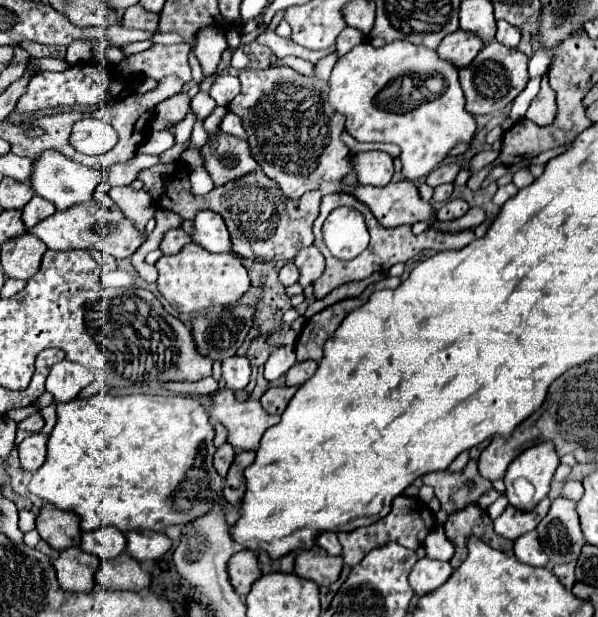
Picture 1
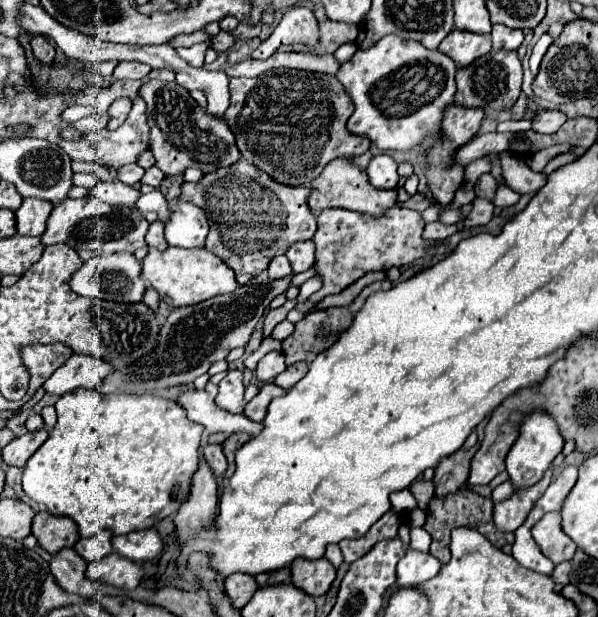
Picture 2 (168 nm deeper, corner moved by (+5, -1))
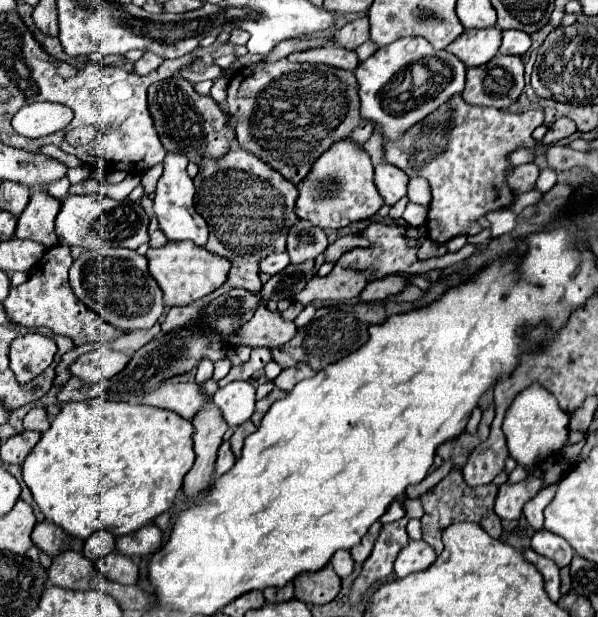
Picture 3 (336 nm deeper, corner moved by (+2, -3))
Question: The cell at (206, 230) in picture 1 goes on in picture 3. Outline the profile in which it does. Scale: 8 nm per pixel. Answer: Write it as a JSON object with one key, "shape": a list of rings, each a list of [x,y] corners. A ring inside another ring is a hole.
{"shape":[[[169,152],[163,160],[163,176],[157,182],[157,190],[155,190],[155,198],[153,198],[153,210],[155,216],[159,220],[161,230],[165,232],[167,238],[171,240],[191,240],[195,246],[205,246],[207,244],[207,222],[195,212],[195,188],[193,188],[193,180],[187,174],[187,156],[177,154],[177,152]]]}

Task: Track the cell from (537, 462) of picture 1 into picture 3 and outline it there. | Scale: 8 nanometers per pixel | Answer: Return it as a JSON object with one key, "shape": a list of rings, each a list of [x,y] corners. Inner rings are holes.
{"shape":[[[531,384],[531,388],[519,392],[519,396],[515,396],[515,400],[511,402],[511,408],[507,408],[507,418],[503,420],[503,434],[507,438],[509,454],[521,466],[529,468],[563,448],[569,434],[569,416],[559,408],[551,392],[539,388],[539,384]]]}

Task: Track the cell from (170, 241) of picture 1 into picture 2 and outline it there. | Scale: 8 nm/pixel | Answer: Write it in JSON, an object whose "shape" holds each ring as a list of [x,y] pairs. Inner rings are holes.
{"shape":[[[160,220],[150,224],[150,230],[146,234],[146,242],[148,242],[148,246],[158,248],[158,250],[166,250],[168,248],[166,238],[164,238],[164,224]]]}

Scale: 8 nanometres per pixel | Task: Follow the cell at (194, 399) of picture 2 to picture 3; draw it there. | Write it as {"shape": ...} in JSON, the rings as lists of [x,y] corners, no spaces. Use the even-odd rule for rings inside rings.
{"shape":[[[165,382],[165,384],[159,384],[157,390],[141,398],[141,404],[173,410],[185,420],[191,420],[197,414],[197,410],[203,406],[203,402],[205,402],[205,396],[199,392],[199,388],[193,382],[187,382],[187,384]]]}

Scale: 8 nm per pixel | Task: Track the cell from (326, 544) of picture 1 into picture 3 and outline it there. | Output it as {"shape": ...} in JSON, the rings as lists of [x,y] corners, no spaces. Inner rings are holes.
{"shape":[[[337,550],[331,558],[331,564],[335,568],[335,572],[341,576],[341,578],[347,578],[351,572],[353,572],[353,566],[355,562],[351,560],[351,554],[349,550]]]}

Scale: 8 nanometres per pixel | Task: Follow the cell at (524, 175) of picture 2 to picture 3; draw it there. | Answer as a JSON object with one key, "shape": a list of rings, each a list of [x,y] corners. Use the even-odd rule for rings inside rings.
{"shape":[[[545,168],[545,170],[541,170],[541,176],[539,176],[539,180],[537,180],[537,190],[539,192],[549,192],[553,186],[555,186],[555,180],[557,180],[557,176],[555,176],[555,172],[551,170],[551,168]]]}

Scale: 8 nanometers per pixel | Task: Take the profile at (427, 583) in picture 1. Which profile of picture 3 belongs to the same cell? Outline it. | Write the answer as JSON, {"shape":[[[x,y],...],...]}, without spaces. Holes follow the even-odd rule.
{"shape":[[[409,540],[407,548],[403,548],[399,552],[399,558],[395,560],[395,574],[399,578],[405,578],[411,572],[421,572],[429,568],[435,558],[435,550],[425,540]]]}

